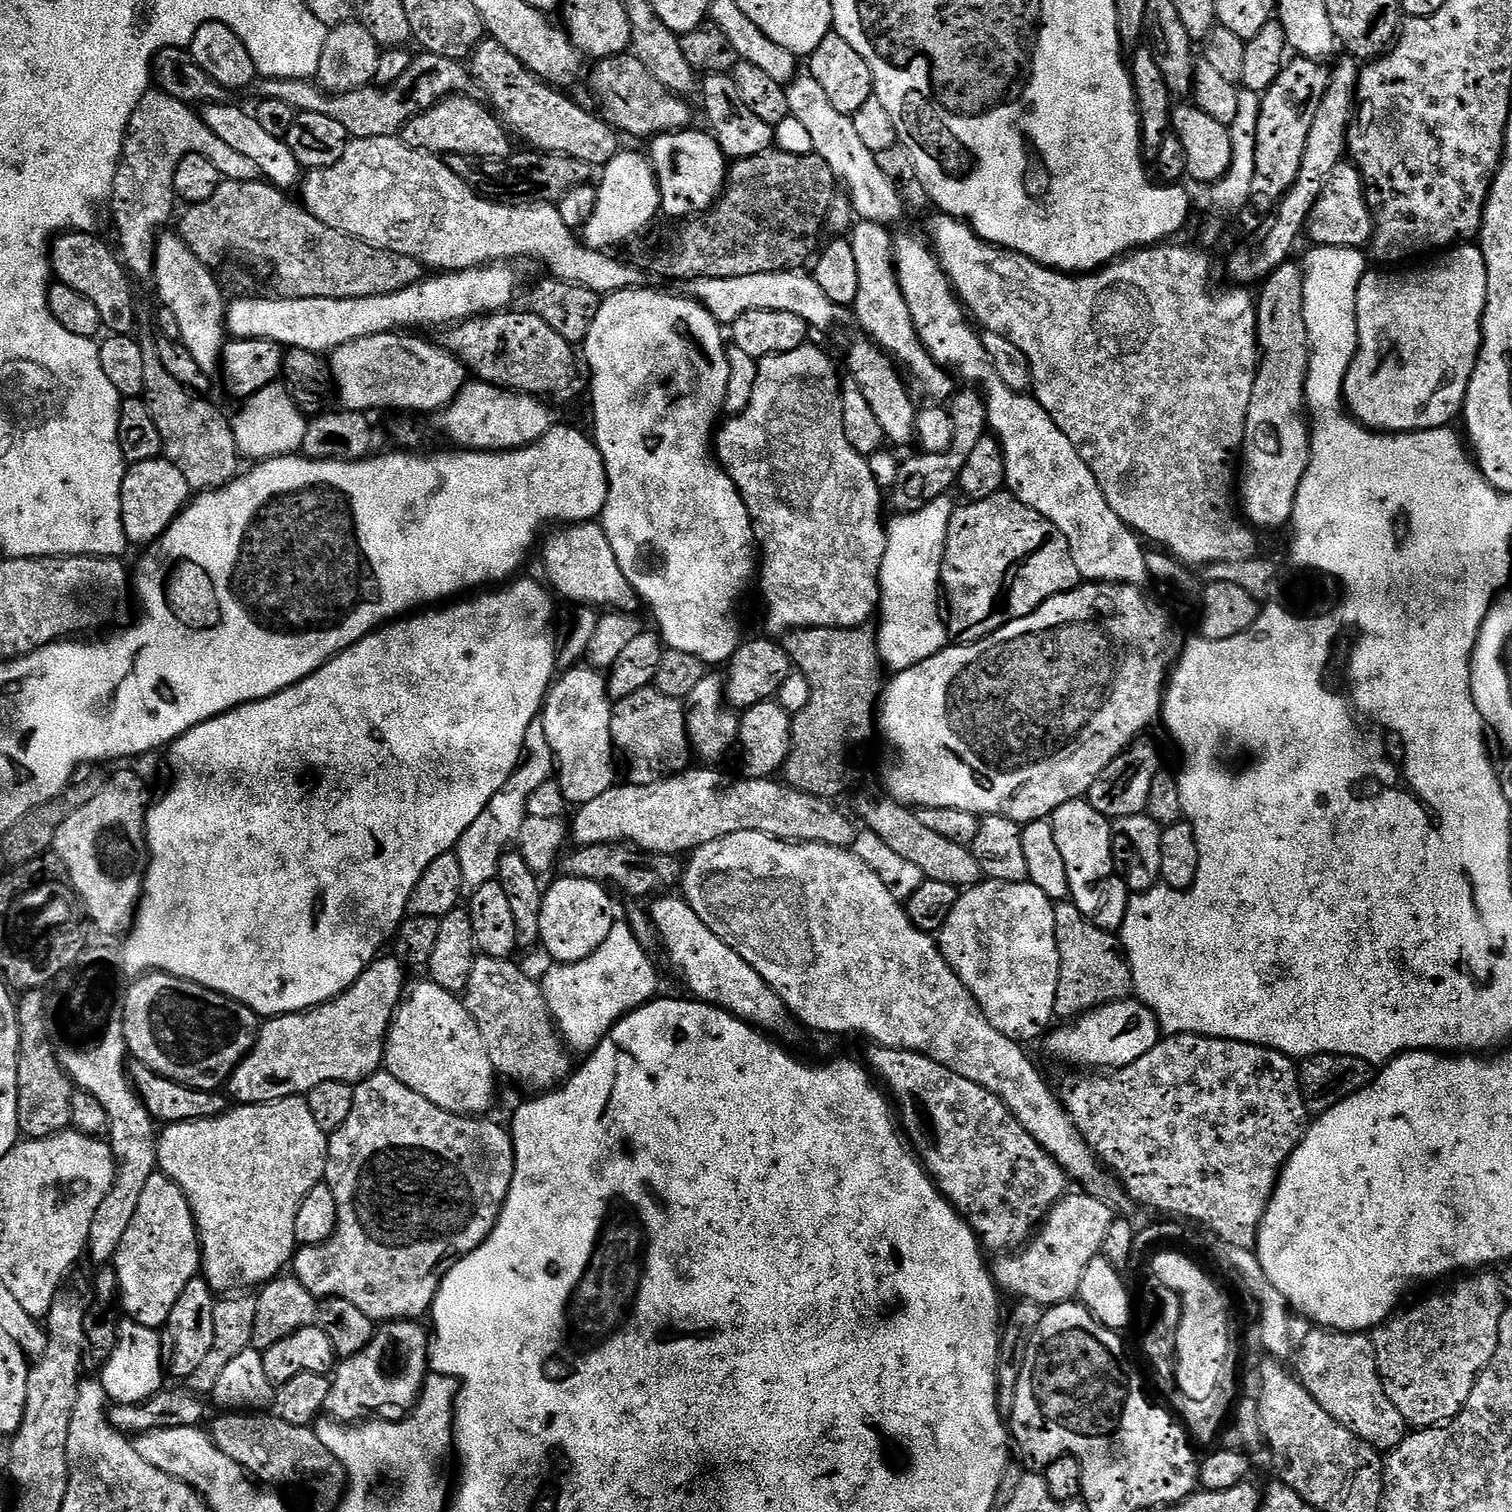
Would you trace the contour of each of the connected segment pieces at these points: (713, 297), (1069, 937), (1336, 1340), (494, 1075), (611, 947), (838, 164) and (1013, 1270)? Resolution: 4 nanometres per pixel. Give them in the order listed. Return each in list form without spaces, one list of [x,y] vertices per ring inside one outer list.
[[[785,270],[783,272],[759,272],[758,274],[746,274],[742,278],[697,278],[687,281],[686,292],[691,299],[697,300],[721,326],[731,326],[742,314],[750,314],[750,310],[778,310],[782,314],[795,314],[802,318],[809,329],[824,332],[835,324],[844,324],[848,320],[849,309],[847,307],[830,302],[826,298],[822,286],[818,286],[815,275],[804,273],[804,270]]]
[[[1071,899],[1061,900],[1054,907],[1054,938],[1060,955],[1054,1010],[1061,1021],[1075,1021],[1076,1017],[1091,1012],[1093,1008],[1113,1004],[1115,1000],[1126,1000],[1133,995],[1132,968],[1119,939],[1105,928],[1094,926],[1094,922],[1087,920]]]
[[[1316,1326],[1295,1349],[1295,1360],[1294,1375],[1300,1385],[1330,1418],[1346,1426],[1359,1440],[1365,1440],[1377,1450],[1391,1450],[1408,1437],[1410,1426],[1406,1418],[1398,1414],[1398,1406],[1384,1393],[1371,1335],[1333,1332]]]
[[[430,978],[423,979],[407,989],[392,1017],[383,1067],[414,1094],[430,1098],[434,1106],[459,1116],[483,1117],[491,1113],[496,1100],[498,1073],[482,1042],[482,1030],[459,995],[442,990]]]
[[[617,920],[594,954],[578,963],[552,964],[541,978],[557,1031],[573,1051],[592,1052],[621,1017],[657,995],[658,972],[643,948],[631,924]]]
[[[810,74],[797,75],[791,84],[787,85],[788,111],[802,127],[810,133],[812,151],[821,156],[834,170],[837,181],[843,191],[852,201],[852,211],[860,220],[872,220],[875,224],[892,226],[892,223],[904,212],[904,204],[900,201],[901,189],[893,184],[886,174],[878,167],[876,153],[866,150],[861,136],[854,130],[851,116],[838,114],[822,91],[822,86]]]
[[[1065,1194],[1048,1211],[1048,1217],[1044,1219],[1044,1223],[1040,1225],[1036,1235],[1023,1248],[1011,1254],[997,1255],[993,1259],[996,1261],[991,1261],[992,1278],[996,1281],[997,1289],[1001,1293],[1007,1294],[1009,1292],[1010,1295],[1016,1296],[1012,1298],[1017,1301],[1029,1300],[1041,1306],[1063,1304],[1071,1301],[1079,1293],[1082,1274],[1086,1274],[1086,1266],[1090,1266],[1090,1262],[1096,1256],[1101,1255],[1102,1238],[1114,1218],[1113,1205],[1099,1200],[1096,1196],[1079,1195]]]

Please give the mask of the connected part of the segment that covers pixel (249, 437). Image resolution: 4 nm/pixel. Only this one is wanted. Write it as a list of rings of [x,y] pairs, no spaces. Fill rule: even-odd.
[[[277,382],[264,387],[243,404],[242,410],[231,419],[235,444],[243,459],[259,462],[278,456],[295,455],[301,451],[309,421],[303,416],[305,413],[285,383]]]

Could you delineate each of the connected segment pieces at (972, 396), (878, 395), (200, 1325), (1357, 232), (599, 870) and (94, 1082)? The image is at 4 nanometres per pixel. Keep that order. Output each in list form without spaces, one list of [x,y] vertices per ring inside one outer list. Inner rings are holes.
[[[964,386],[950,400],[952,413],[952,446],[946,452],[920,452],[908,461],[901,463],[896,470],[897,509],[913,512],[926,506],[939,496],[948,496],[951,488],[957,487],[962,466],[966,466],[970,450],[982,442],[988,428],[988,408],[984,405],[984,397],[975,387]]]
[[[863,335],[860,336],[844,336],[840,340],[840,348],[844,351],[844,364],[848,367],[847,375],[854,382],[858,382],[858,390],[862,390],[870,410],[874,410],[878,423],[882,425],[885,441],[889,445],[911,445],[918,408],[917,405],[912,405],[912,396],[904,389],[904,380],[900,377],[901,369],[878,344]]]
[[[197,1278],[186,1282],[186,1290],[174,1302],[170,1318],[166,1318],[160,1332],[160,1364],[169,1377],[177,1376],[177,1381],[187,1381],[189,1376],[202,1366],[210,1346],[214,1346],[214,1306],[218,1299],[207,1280]]]
[[[1341,162],[1330,170],[1330,178],[1326,178],[1326,186],[1322,189],[1322,194],[1318,202],[1308,215],[1306,225],[1306,236],[1312,239],[1313,245],[1322,248],[1358,248],[1363,249],[1372,238],[1372,211],[1368,209],[1368,200],[1364,196],[1364,179],[1360,177],[1360,171],[1351,162]]]
[[[586,844],[575,849],[563,857],[558,864],[560,876],[570,878],[586,878],[596,880],[605,886],[616,883],[628,896],[651,897],[659,884],[672,884],[681,879],[682,864],[675,856],[662,856],[659,854],[641,854],[632,846],[617,846],[614,844]]]
[[[108,1028],[104,1044],[100,1044],[96,1052],[64,1052],[63,1064],[68,1064],[67,1074],[73,1085],[81,1092],[92,1094],[106,1112],[108,1119],[106,1140],[112,1145],[112,1158],[116,1161],[116,1180],[112,1184],[110,1194],[102,1198],[102,1206],[94,1210],[94,1222],[90,1222],[88,1231],[86,1252],[89,1257],[92,1255],[96,1266],[104,1266],[115,1261],[116,1251],[122,1242],[122,1234],[126,1234],[126,1229],[130,1227],[130,1221],[134,1219],[134,1213],[138,1210],[138,1198],[142,1198],[142,1189],[158,1172],[156,1162],[158,1125],[128,1079],[126,1061],[129,1056],[126,1034],[120,1036],[120,1028]],[[103,1220],[112,1220],[112,1228],[106,1229],[105,1232],[100,1229]]]

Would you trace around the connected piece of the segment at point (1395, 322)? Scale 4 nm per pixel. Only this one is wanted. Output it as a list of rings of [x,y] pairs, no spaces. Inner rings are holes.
[[[1465,242],[1453,247],[1447,253],[1445,260],[1440,260],[1436,268],[1416,268],[1413,272],[1404,270],[1380,270],[1384,272],[1365,271],[1362,282],[1358,286],[1356,299],[1356,325],[1360,346],[1356,349],[1354,358],[1348,363],[1348,373],[1344,379],[1344,403],[1352,419],[1377,432],[1429,432],[1432,428],[1444,428],[1452,419],[1461,415],[1466,390],[1470,386],[1470,374],[1474,374],[1476,359],[1482,343],[1482,322],[1486,306],[1486,290],[1488,275],[1486,274],[1486,258],[1475,243]]]

